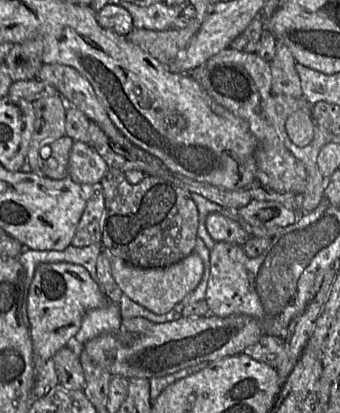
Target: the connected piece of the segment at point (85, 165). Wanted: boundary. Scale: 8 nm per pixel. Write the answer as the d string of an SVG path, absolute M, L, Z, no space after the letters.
M75 141L70 153L68 172L81 185L100 183L109 169L105 160L88 144Z

